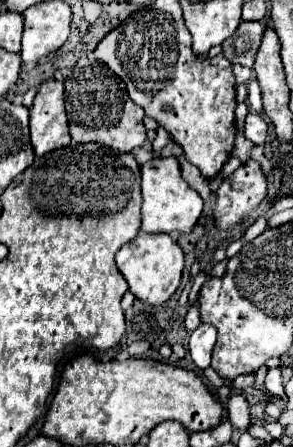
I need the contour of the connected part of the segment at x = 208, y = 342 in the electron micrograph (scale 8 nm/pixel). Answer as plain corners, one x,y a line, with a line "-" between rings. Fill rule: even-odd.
200,323
192,331
192,335
188,339
188,353
198,367
210,365
210,355
212,355
214,343
216,343
216,327
214,325

